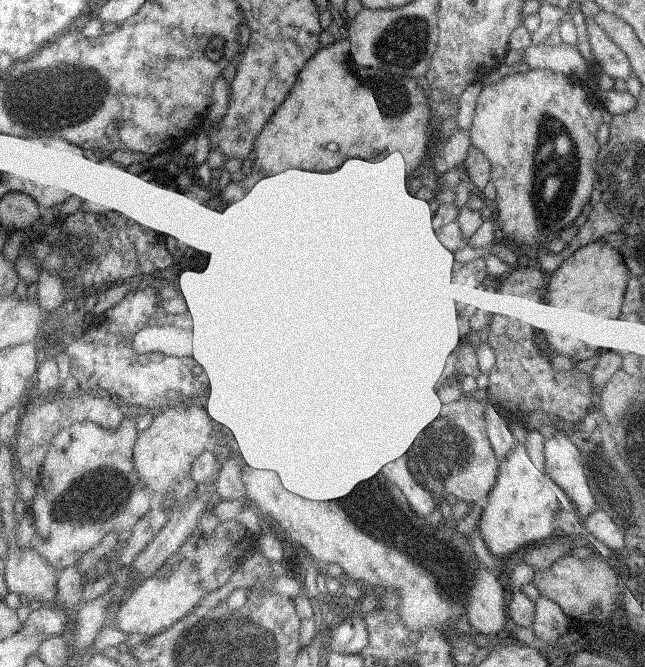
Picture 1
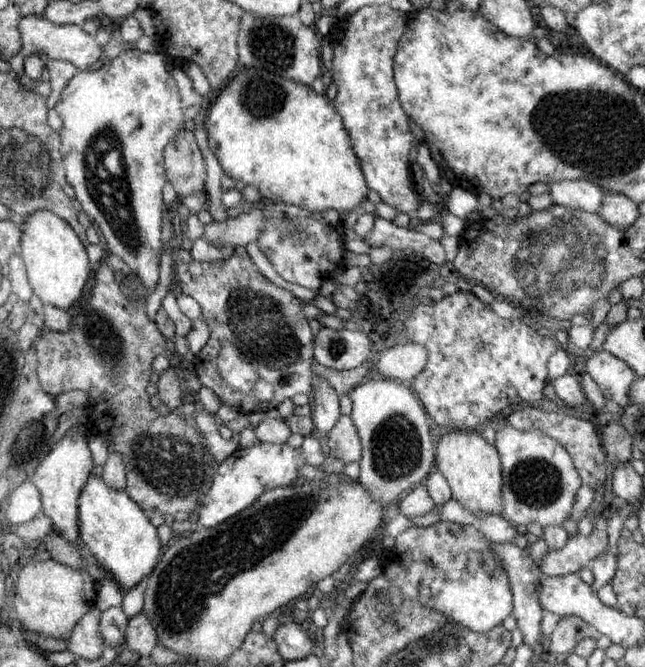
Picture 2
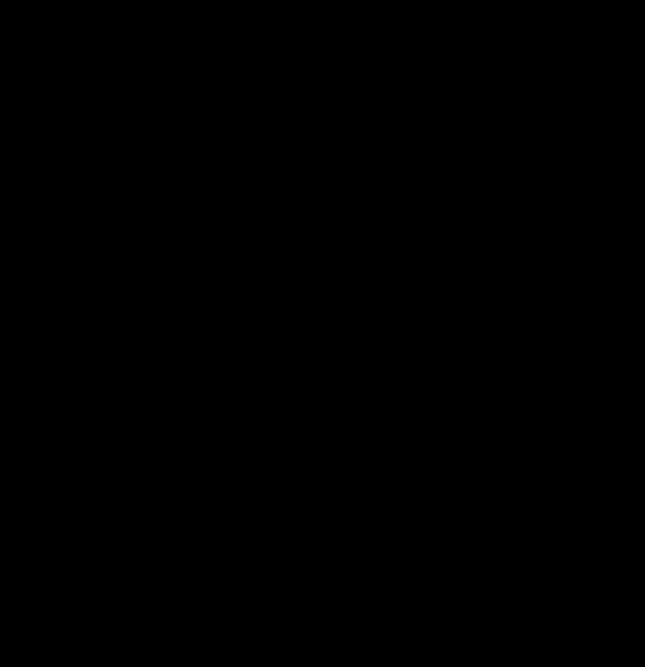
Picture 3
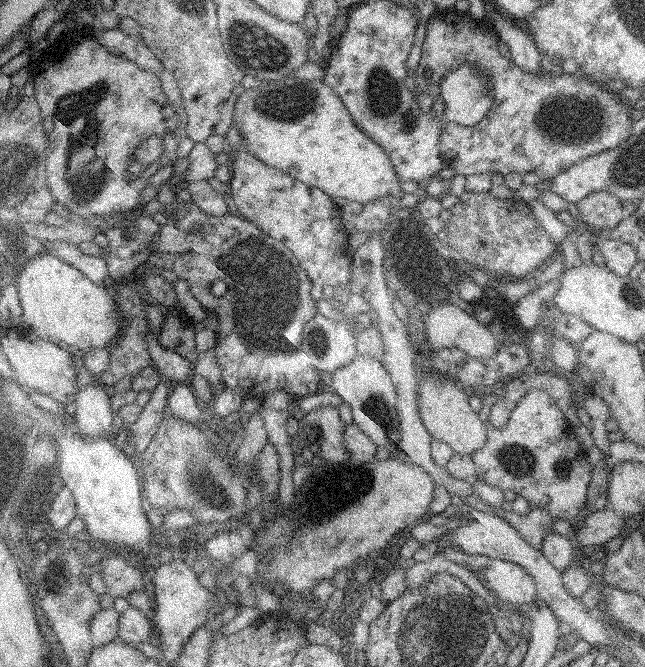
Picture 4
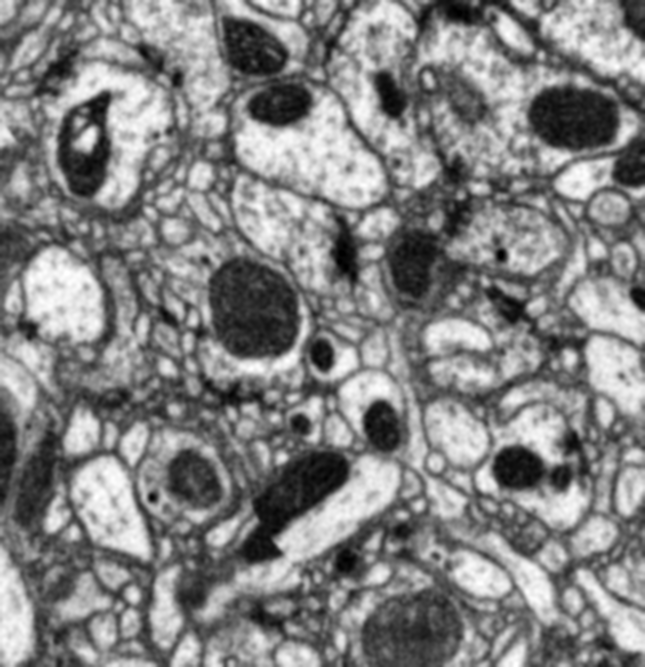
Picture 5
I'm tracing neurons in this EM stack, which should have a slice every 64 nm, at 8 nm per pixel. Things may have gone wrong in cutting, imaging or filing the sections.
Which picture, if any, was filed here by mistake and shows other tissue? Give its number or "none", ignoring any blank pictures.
none

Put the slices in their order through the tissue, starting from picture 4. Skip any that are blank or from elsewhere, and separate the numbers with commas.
4, 5, 1, 2

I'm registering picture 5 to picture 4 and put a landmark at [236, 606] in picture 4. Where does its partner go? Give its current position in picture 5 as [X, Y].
[225, 594]

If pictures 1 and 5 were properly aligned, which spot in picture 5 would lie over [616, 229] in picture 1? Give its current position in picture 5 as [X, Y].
[31, 225]

